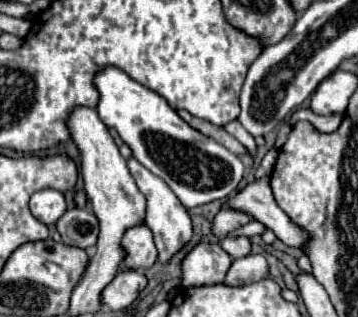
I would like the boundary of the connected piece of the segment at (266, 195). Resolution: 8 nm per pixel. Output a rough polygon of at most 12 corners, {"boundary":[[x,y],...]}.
{"boundary":[[270,177],[256,179],[226,201],[250,213],[290,247],[308,233],[272,197]]}

